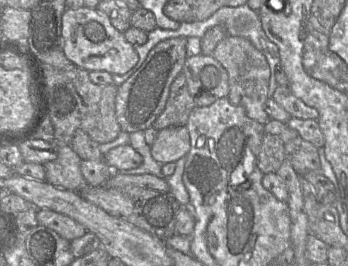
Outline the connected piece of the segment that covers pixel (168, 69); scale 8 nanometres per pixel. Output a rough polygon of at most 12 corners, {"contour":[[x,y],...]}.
{"contour":[[165,39],[117,87],[130,134],[153,125],[182,72],[187,39]]}

